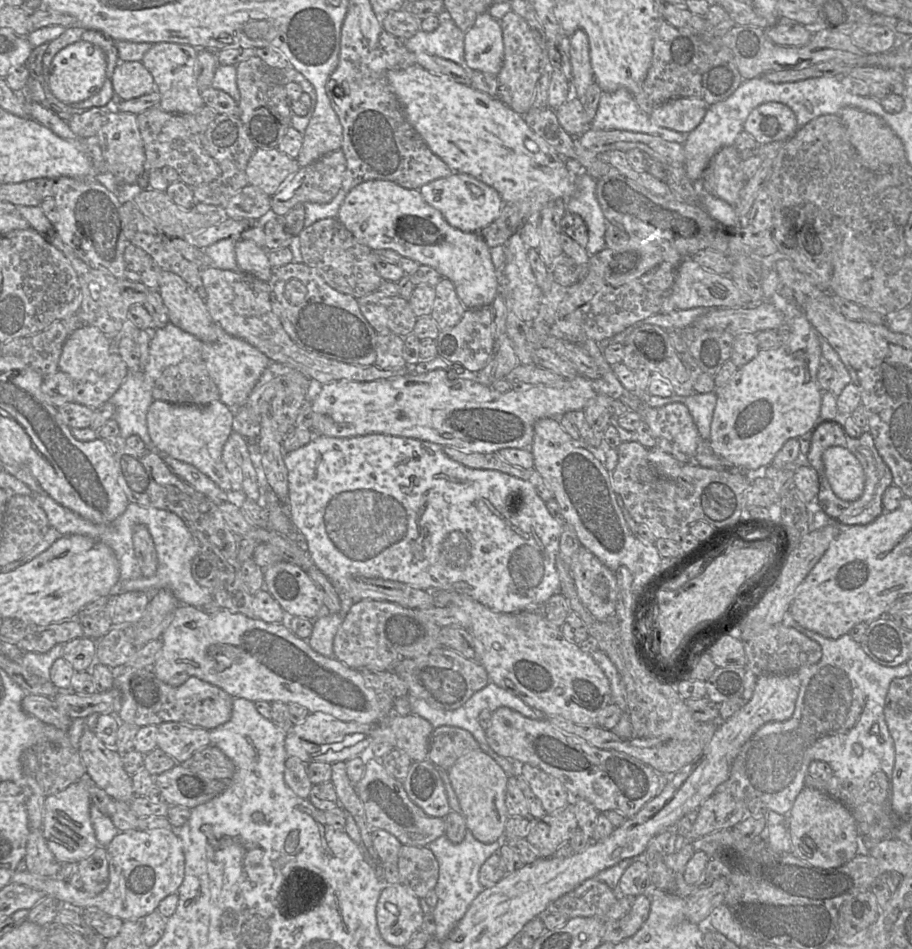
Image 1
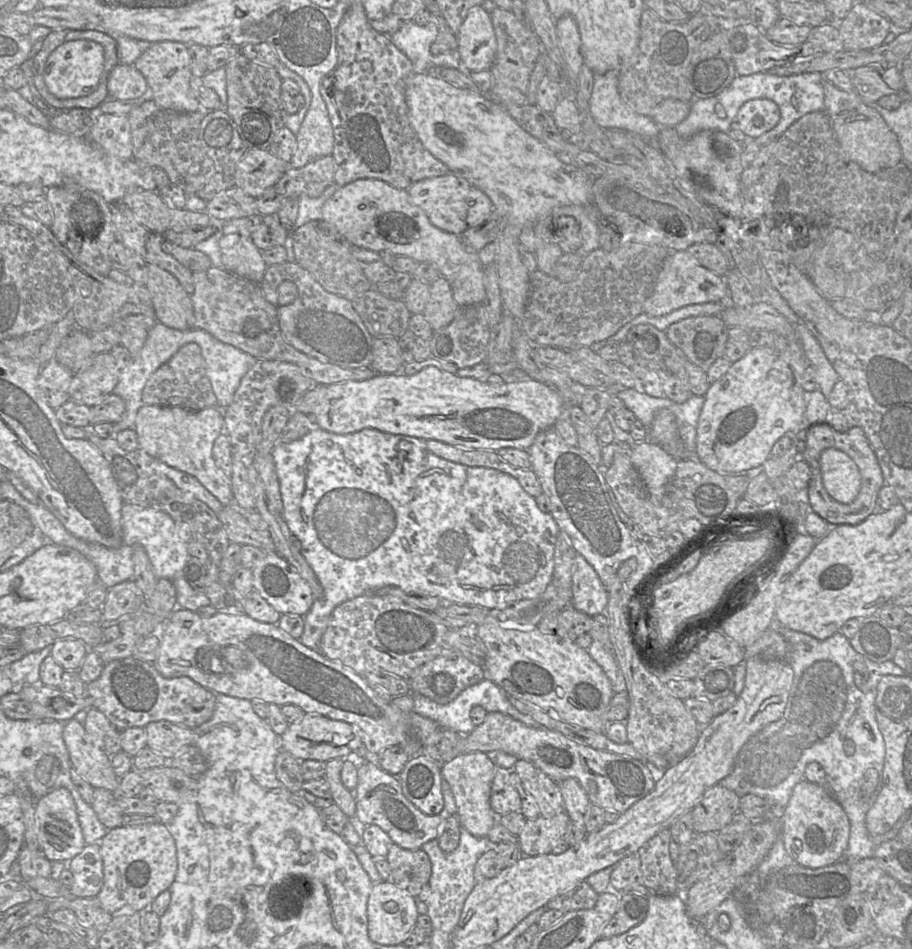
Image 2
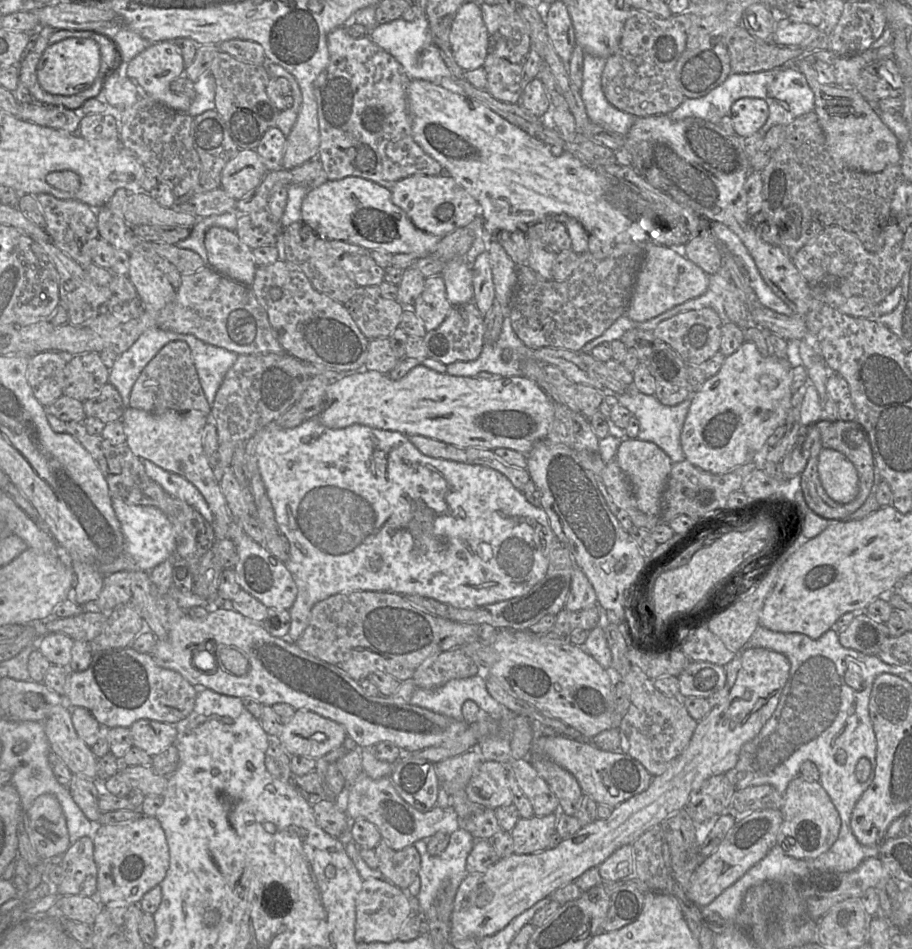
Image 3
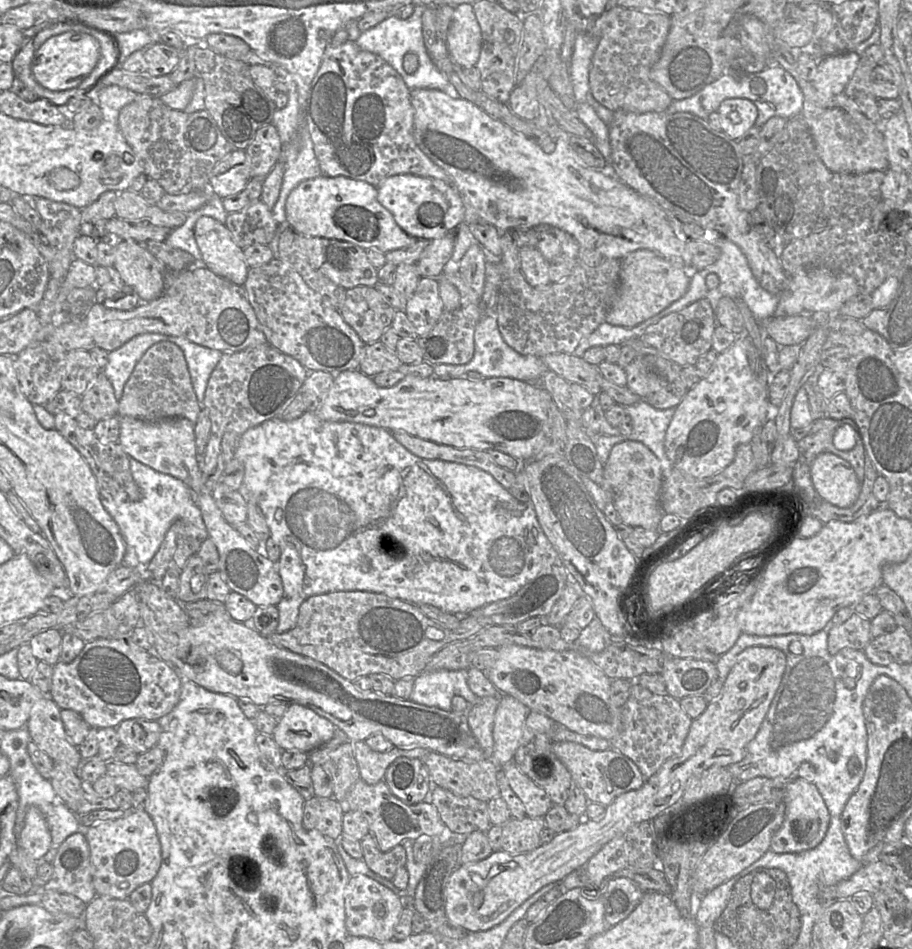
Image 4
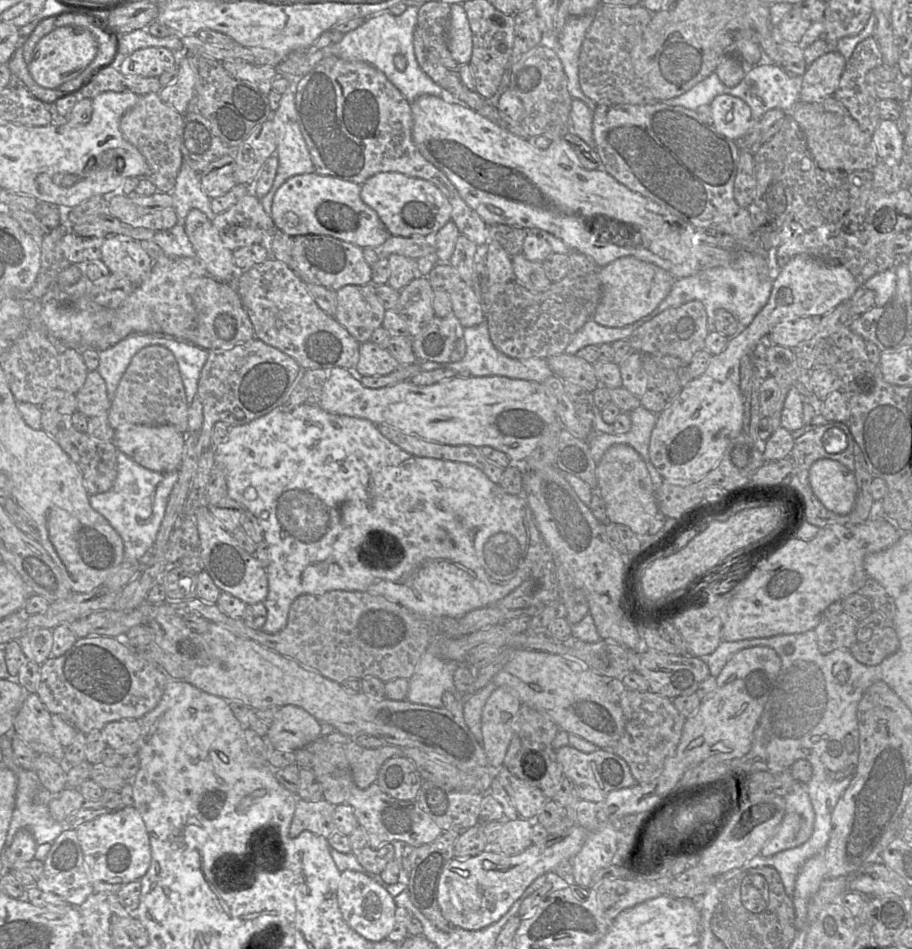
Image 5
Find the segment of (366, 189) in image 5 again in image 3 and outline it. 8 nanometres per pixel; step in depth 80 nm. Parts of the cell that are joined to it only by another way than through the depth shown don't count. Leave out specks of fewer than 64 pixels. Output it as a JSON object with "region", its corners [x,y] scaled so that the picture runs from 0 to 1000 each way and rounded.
{"region":[[[489,182],[442,188],[429,198],[429,204],[431,214],[445,224],[456,240],[480,251],[513,238],[527,226],[524,212]]]}

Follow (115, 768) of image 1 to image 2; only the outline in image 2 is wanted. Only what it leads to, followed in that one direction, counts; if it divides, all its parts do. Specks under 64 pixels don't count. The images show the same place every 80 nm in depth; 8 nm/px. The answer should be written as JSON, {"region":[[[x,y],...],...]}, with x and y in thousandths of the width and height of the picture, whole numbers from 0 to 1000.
{"region":[[[79,757],[70,761],[69,780],[80,810],[103,830],[127,834],[129,819],[121,804],[121,797],[107,787],[89,761]]]}

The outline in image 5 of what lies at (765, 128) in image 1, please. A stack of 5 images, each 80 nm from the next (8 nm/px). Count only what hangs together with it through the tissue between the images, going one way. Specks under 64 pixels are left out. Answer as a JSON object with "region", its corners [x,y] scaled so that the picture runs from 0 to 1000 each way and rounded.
{"region":[[[787,100],[777,113],[781,132],[799,146],[807,148],[822,134],[823,115],[814,104]]]}

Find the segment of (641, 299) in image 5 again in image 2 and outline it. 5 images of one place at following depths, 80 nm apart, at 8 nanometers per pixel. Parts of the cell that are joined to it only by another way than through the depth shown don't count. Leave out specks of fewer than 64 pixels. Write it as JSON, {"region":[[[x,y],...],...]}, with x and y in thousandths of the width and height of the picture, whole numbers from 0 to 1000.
{"region":[[[738,264],[727,275],[720,288],[706,319],[705,330],[716,334],[728,333],[753,321],[791,317],[797,311],[798,302],[794,292],[774,283],[755,266]]]}

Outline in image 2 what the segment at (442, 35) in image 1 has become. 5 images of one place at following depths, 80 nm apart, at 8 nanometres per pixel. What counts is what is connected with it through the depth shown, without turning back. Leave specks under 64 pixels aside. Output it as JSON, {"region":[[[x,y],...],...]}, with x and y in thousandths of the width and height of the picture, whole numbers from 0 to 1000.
{"region":[[[484,14],[474,15],[467,26],[457,26],[451,22],[443,22],[439,31],[425,37],[430,45],[451,63],[453,77],[468,78],[470,72],[502,72],[511,68],[505,64],[501,52],[493,55],[475,57],[473,47],[477,44],[481,33],[491,28]]]}

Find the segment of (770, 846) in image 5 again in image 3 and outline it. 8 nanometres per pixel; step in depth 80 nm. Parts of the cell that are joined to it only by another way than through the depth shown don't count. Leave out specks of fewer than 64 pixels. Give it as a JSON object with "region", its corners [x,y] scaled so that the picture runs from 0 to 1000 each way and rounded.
{"region":[[[878,817],[872,819],[860,836],[857,850],[859,867],[853,878],[852,889],[862,901],[873,905],[894,905],[907,898],[919,883],[922,862],[905,831],[898,824],[887,823]]]}

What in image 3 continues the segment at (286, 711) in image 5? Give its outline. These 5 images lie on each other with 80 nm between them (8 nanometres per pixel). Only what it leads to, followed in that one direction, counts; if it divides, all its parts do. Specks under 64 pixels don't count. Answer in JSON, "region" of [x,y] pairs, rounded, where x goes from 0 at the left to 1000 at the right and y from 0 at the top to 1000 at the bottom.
{"region":[[[327,747],[320,757],[311,762],[309,770],[304,777],[319,797],[336,797],[349,800],[374,787],[382,776],[374,763],[345,750]]]}

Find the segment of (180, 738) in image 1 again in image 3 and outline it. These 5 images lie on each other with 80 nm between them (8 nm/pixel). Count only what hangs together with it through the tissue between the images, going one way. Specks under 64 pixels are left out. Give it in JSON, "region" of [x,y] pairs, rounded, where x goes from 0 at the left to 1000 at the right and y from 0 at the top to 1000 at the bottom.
{"region":[[[155,758],[147,761],[143,766],[146,786],[170,797],[192,785],[194,767],[186,762]]]}

